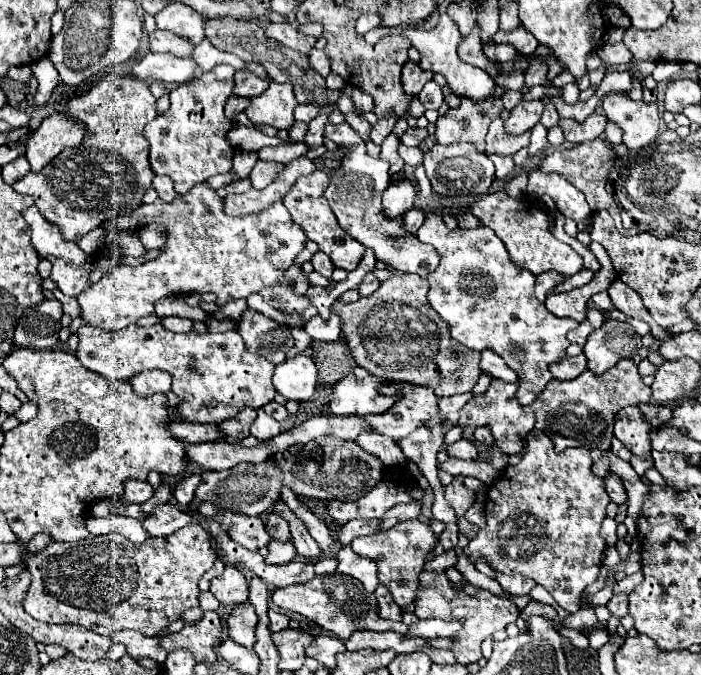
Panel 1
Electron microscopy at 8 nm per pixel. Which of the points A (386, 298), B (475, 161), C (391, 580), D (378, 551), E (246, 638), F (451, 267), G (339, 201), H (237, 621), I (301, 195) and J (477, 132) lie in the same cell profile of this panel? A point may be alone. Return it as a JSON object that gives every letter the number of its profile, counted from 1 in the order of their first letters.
{"A":1,"B":2,"C":3,"D":3,"E":4,"F":5,"G":6,"H":4,"I":7,"J":8}

